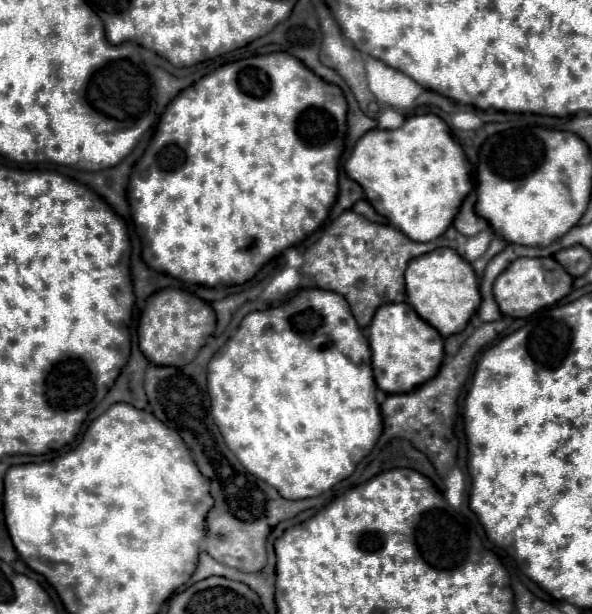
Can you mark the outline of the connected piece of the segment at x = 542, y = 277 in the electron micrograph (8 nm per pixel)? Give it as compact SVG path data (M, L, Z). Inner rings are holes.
M552 257L546 259L516 259L504 273L498 275L494 283L494 297L502 311L502 315L508 317L528 317L538 309L550 307L558 303L562 297L566 297L572 289L572 275L560 267Z

